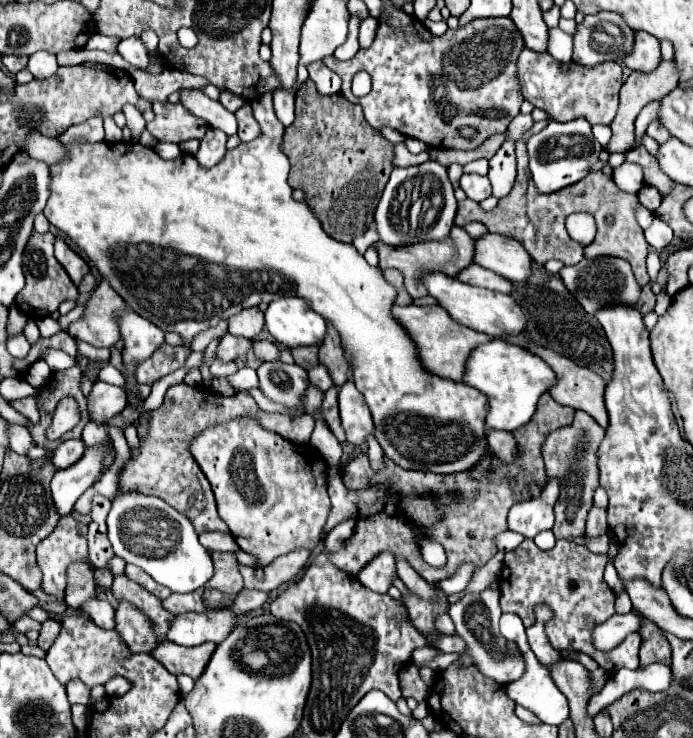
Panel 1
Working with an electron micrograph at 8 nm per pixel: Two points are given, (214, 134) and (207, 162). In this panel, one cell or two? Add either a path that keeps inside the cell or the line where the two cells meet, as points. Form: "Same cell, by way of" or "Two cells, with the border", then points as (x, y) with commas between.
Same cell, by way of (221, 148)

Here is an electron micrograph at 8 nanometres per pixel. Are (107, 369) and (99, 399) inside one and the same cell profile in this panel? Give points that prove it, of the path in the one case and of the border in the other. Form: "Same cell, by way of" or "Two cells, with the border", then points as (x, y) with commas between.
Two cells, with the border (98, 380), (100, 380), (101, 382), (107, 382), (107, 384), (113, 384), (113, 386), (120, 386), (121, 388), (124, 388)

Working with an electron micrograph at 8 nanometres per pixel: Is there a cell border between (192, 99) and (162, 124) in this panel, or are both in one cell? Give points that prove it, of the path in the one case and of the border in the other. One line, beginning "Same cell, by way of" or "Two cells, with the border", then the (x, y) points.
Two cells, with the border (180, 103), (184, 105), (184, 108), (188, 110), (190, 114), (193, 114), (194, 116), (197, 116), (198, 118), (205, 120), (210, 128)

